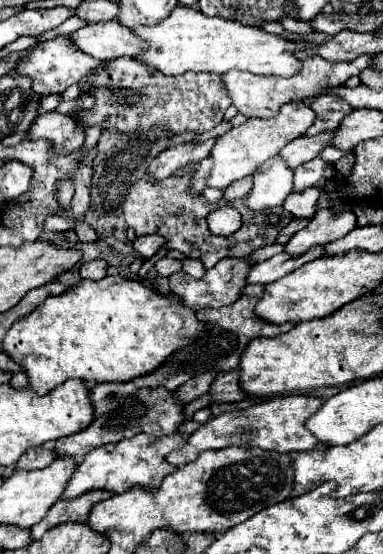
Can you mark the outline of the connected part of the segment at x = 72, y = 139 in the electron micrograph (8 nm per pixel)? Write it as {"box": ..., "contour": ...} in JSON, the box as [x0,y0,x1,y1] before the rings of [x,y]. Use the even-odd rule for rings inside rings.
{"box":[30,110,86,154],"contour":[[[56,110],[46,112],[36,118],[34,126],[30,126],[30,140],[52,140],[56,154],[68,154],[70,150],[78,150],[84,144],[86,132],[74,118],[74,114],[60,114]]]}

